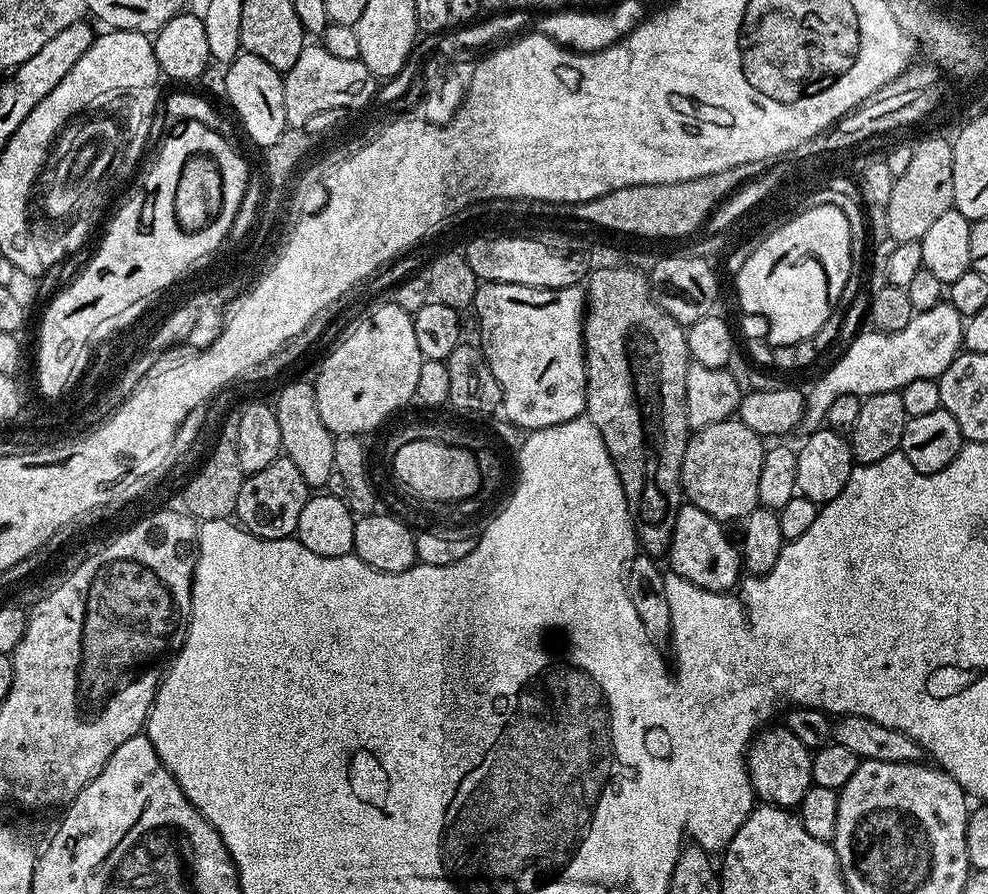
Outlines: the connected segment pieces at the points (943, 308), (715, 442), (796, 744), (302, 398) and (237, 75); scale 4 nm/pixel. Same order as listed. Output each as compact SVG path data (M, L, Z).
M941 302L930 306L930 310L912 315L903 330L878 332L867 330L856 336L848 344L848 349L833 362L816 380L812 389L807 389L804 402L805 433L818 432L824 424L826 410L842 394L854 394L861 398L882 394L883 392L900 392L918 379L936 380L954 362L964 343L965 321L954 310L954 306Z
M738 418L714 422L714 426L695 429L689 435L686 454L682 458L680 471L680 486L687 503L698 506L718 521L743 521L760 504L758 498L758 477L762 471L762 458L764 457L765 441L750 426L746 426Z
M785 726L772 727L757 732L748 745L748 777L753 793L763 803L792 810L800 805L802 798L806 798L806 790L813 785L813 753Z
M292 380L274 399L278 430L282 434L282 452L298 466L302 478L309 489L320 490L325 487L330 474L335 472L334 437L332 431L322 422L322 414L318 414L318 398L316 389L304 380Z
M241 51L240 55L227 65L224 76L224 92L228 95L228 100L232 103L232 108L236 111L236 116L240 119L240 124L244 127L244 132L256 144L261 144L261 149L267 150L278 138L282 138L284 129L288 127L286 122L286 98L284 97L284 78L281 72L270 62L262 62L254 54Z

